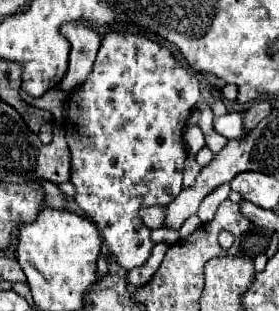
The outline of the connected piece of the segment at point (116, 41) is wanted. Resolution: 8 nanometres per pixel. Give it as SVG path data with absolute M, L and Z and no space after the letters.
M109 33L103 39L93 71L69 97L69 121L75 125L65 125L65 131L71 149L71 183L77 189L75 201L97 223L107 241L109 253L113 253L117 263L125 269L143 265L153 247L149 229L139 221L137 209L167 205L183 187L181 173L187 157L183 129L197 101L197 79L173 59L171 51L131 33Z

